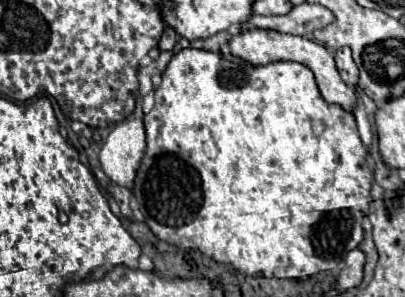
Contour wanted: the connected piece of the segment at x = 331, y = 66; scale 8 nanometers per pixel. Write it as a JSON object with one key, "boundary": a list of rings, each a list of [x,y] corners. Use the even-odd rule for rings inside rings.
{"boundary":[[[253,29],[247,33],[239,33],[231,39],[229,43],[231,53],[241,57],[243,61],[251,63],[251,65],[267,65],[273,61],[295,61],[295,63],[303,63],[305,67],[309,67],[317,79],[319,91],[323,95],[323,99],[327,103],[335,103],[341,109],[353,113],[357,107],[357,91],[355,87],[349,87],[341,77],[339,71],[335,67],[335,59],[333,53],[329,49],[325,49],[321,43],[311,41],[307,37],[297,37],[297,35],[285,35],[285,33],[277,33],[277,31],[267,31],[267,29]]]}

